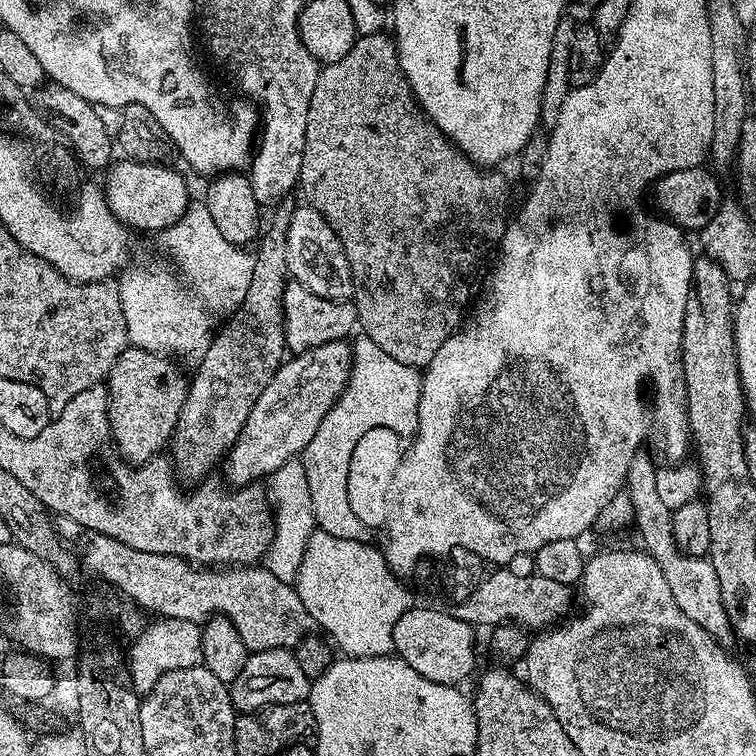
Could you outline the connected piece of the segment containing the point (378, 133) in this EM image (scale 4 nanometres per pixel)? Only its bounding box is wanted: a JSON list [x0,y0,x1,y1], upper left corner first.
[298,31,510,370]

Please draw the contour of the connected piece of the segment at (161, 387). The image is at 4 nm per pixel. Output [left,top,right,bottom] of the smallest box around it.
[107,346,190,466]

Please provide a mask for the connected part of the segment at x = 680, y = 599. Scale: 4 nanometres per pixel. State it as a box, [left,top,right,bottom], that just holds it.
[626,450,734,646]

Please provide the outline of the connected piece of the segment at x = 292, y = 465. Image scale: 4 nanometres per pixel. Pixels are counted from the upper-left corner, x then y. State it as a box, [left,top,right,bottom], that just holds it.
[262,459,317,584]

